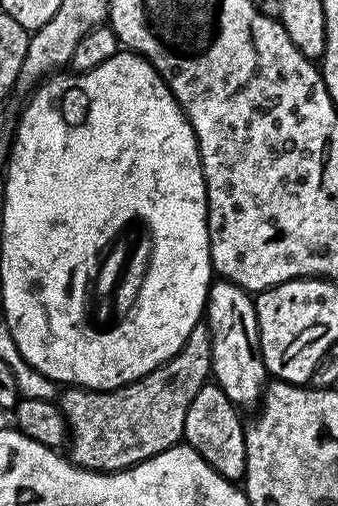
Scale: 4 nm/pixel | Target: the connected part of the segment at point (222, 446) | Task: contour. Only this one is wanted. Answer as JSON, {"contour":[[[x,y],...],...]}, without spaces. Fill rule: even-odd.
{"contour":[[[207,384],[199,388],[195,400],[191,400],[191,408],[187,408],[187,421],[183,423],[185,433],[184,445],[191,447],[219,476],[234,484],[245,477],[247,468],[247,444],[245,443],[246,423],[241,422],[238,406],[229,399],[227,392],[215,384]]]}

